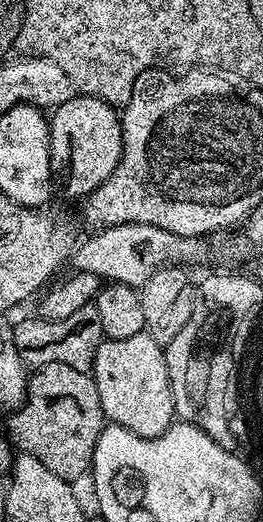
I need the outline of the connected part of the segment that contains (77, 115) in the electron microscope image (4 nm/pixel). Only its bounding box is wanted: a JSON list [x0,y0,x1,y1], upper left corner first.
[48,96,122,198]

